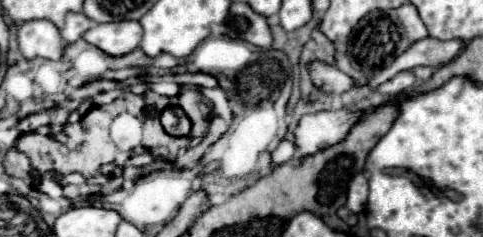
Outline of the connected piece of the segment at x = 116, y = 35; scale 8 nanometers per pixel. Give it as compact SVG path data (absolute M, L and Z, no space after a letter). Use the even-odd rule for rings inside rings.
M121 20L107 24L93 24L83 38L111 56L121 56L135 50L141 42L143 28L137 20Z

